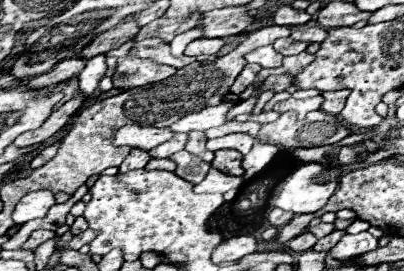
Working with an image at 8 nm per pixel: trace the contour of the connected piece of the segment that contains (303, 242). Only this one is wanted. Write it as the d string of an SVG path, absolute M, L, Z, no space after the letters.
M305 231L305 233L297 235L295 239L291 239L291 241L287 243L287 247L289 247L291 251L295 251L295 253L305 253L305 251L309 251L315 243L317 243L317 237L315 237L313 233Z

